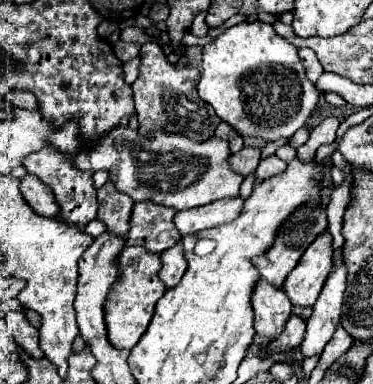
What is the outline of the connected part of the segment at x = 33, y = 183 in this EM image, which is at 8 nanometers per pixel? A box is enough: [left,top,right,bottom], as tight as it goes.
[20,174,60,218]

